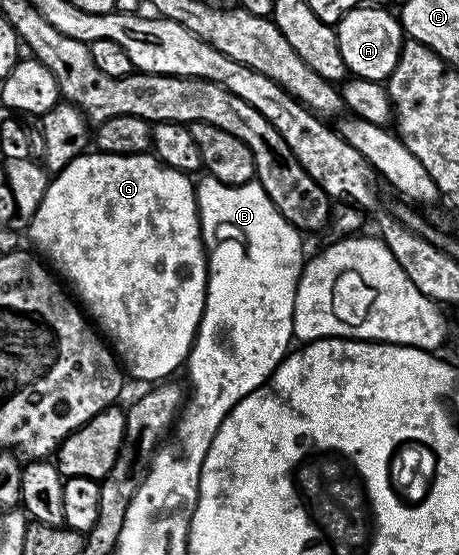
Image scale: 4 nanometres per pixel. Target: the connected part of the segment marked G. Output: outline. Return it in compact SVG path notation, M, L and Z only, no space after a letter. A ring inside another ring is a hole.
M99 151L81 153L53 177L56 178L47 182L44 197L38 202L32 222L28 224L27 236L32 236L33 243L37 245L35 248L57 270L60 268L64 272L63 280L69 286L72 284L80 292L79 304L86 310L87 316L98 326L99 332L110 342L115 356L119 358L123 368L129 374L132 372L138 380L148 381L144 383L160 383L171 378L172 372L179 365L181 368L188 360L188 351L192 347L192 342L196 340L196 331L200 325L200 314L204 311L203 298L208 286L208 259L204 240L200 234L200 212L196 210L196 185L193 178L182 171L171 169L169 165L163 165L151 152L138 155L110 155Z

